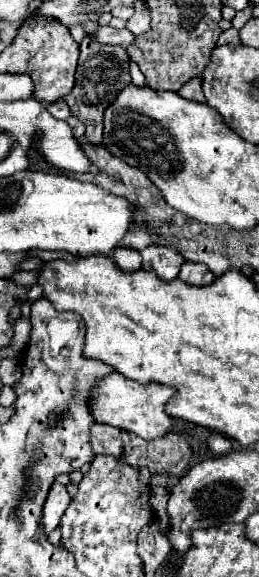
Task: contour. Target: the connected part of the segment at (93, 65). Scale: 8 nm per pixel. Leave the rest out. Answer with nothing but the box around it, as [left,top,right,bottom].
[65,34,131,146]

